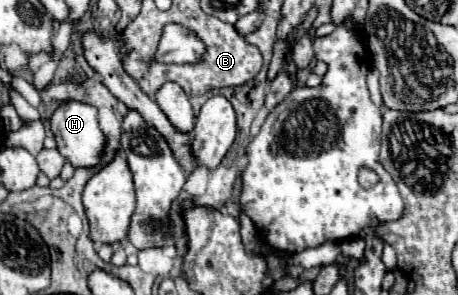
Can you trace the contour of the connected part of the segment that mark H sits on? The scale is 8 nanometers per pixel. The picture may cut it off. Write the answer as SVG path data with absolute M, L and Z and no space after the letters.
M68 101L54 111L50 123L54 139L58 143L58 151L72 167L94 167L100 163L100 155L106 147L106 135L98 127L96 107L80 101Z

